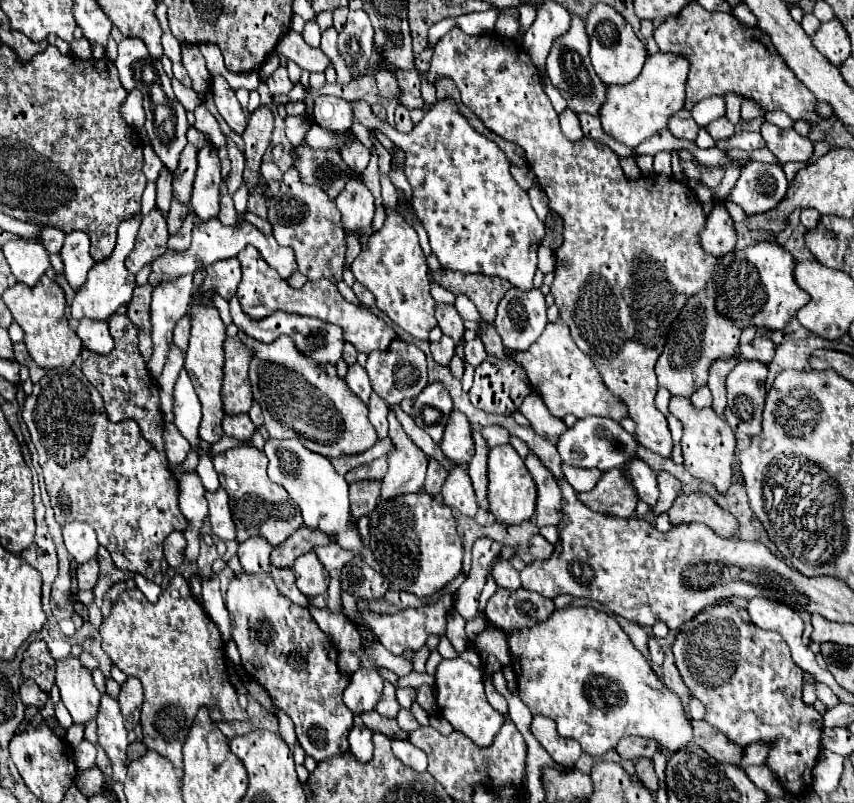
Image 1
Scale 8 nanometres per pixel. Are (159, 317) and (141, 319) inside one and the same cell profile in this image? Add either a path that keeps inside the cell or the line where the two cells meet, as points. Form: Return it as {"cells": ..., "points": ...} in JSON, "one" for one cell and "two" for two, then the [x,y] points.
{"cells":"two","points":[[147,362],[150,360],[153,351],[150,323],[150,309],[153,288]]}

